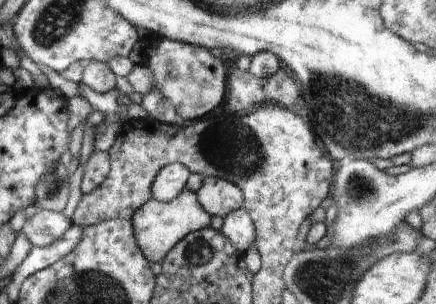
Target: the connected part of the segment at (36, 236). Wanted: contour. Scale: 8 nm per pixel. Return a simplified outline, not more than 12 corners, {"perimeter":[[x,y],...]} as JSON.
{"perimeter":[[38,210],[19,232],[32,246],[52,245],[73,225],[62,212]]}

